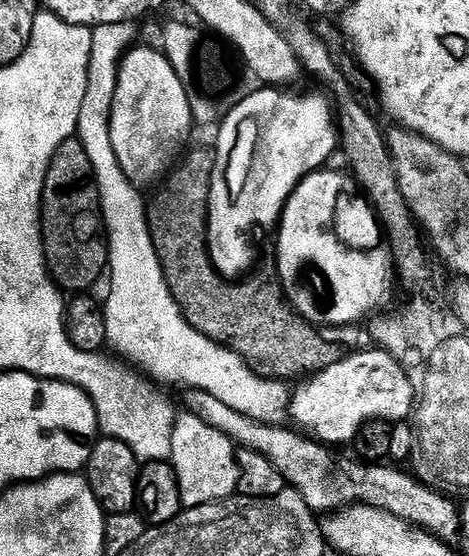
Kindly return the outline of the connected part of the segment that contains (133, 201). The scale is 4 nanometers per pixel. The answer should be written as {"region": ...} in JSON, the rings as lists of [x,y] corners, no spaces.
{"region":[[[131,21],[122,24],[102,24],[92,30],[86,97],[82,99],[82,112],[76,125],[76,134],[82,148],[86,148],[86,156],[90,156],[90,164],[94,168],[94,176],[100,193],[100,212],[104,215],[104,228],[108,239],[108,270],[110,278],[112,274],[112,287],[108,290],[108,299],[105,297],[102,302],[106,316],[107,349],[113,350],[111,351],[113,355],[121,354],[121,356],[116,356],[123,359],[125,363],[131,364],[153,383],[165,382],[168,386],[184,385],[184,388],[201,390],[214,396],[214,400],[222,400],[222,404],[226,404],[226,408],[234,412],[242,412],[259,422],[279,423],[283,419],[280,417],[283,414],[285,417],[290,410],[290,390],[284,387],[287,385],[280,380],[259,378],[234,351],[202,336],[202,332],[194,329],[182,316],[164,279],[162,264],[154,252],[154,244],[148,231],[146,198],[140,195],[143,193],[137,187],[130,184],[130,180],[126,180],[126,172],[122,172],[118,164],[118,156],[114,156],[114,144],[110,144],[112,101],[116,91],[120,62],[133,43],[137,41],[135,40],[136,26],[137,23]]]}

